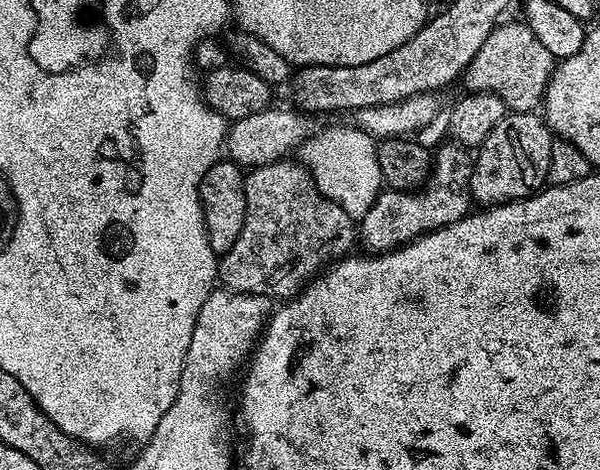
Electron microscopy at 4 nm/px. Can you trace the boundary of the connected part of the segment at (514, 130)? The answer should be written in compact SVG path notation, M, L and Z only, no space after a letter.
M507 113L493 132L489 132L474 155L471 168L472 199L480 207L486 208L516 202L518 198L530 198L544 189L549 172L549 154L553 152L554 143L551 127L538 113Z

